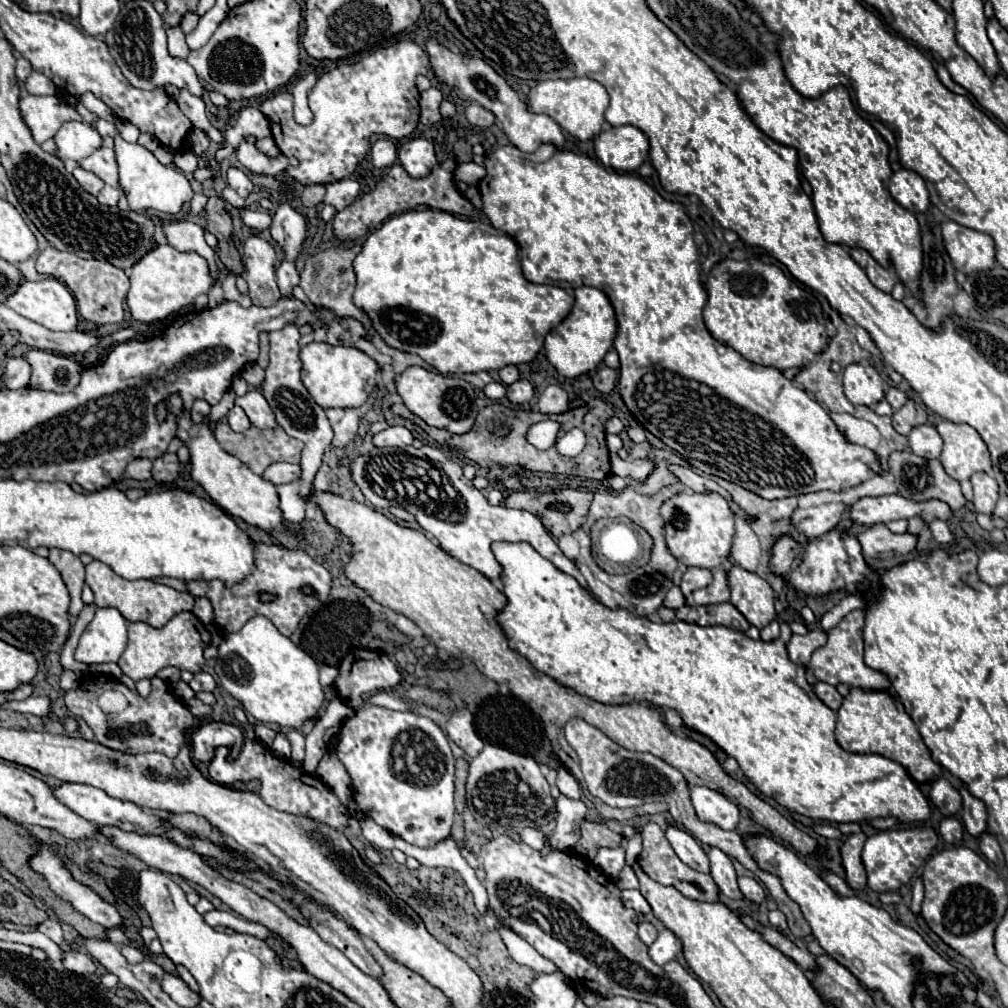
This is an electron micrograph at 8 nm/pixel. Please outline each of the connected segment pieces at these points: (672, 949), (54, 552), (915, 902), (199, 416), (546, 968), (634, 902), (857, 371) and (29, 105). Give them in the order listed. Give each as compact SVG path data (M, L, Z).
M664 929L664 931L660 931L658 939L648 947L648 955L652 957L654 963L664 965L664 963L672 961L680 949L682 949L682 945L674 937L674 933L668 931L668 929Z
M50 549L48 561L58 569L58 573L62 575L62 581L68 587L70 593L70 607L68 613L70 617L78 617L78 613L82 611L84 603L80 599L82 595L82 585L84 585L84 565L80 561L80 557L72 555L70 551L62 551L62 549Z
M916 879L914 887L912 887L912 907L910 907L914 913L920 913L922 899L924 899L924 887L922 887L922 881Z
M196 399L194 411L192 411L192 421L200 423L200 421L204 421L208 417L208 413L210 413L210 405L204 403L204 399Z
M498 923L498 929L500 929L500 935L504 937L504 943L510 951L510 957L514 961L518 961L520 965L528 965L532 967L536 973L552 973L552 971L558 971L558 967L550 961L550 959L544 959L532 945L528 945L522 937L518 937L514 931L502 927Z
M636 889L622 891L622 903L624 903L624 907L632 907L636 913L650 913L650 905Z
M852 363L844 369L844 395L854 405L874 407L884 399L884 381L872 365Z
M26 95L20 99L20 113L26 125L30 127L36 143L52 139L64 121L84 121L82 115L72 105L66 105L56 95L52 97Z

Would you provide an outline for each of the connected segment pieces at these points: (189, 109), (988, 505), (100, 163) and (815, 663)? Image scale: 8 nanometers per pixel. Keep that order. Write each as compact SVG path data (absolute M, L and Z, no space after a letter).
M180 91L180 95L176 97L176 103L178 103L178 107L184 111L184 115L192 121L192 125L196 127L196 129L202 129L206 135L208 135L208 139L212 139L214 143L222 143L224 141L224 133L220 131L220 129L216 129L214 125L212 125L212 121L208 119L208 115L206 115L206 107L204 107L204 101L202 99L198 99L198 97L194 97L194 95L190 95L188 91Z
M976 473L970 477L974 487L974 509L976 513L992 513L998 501L998 485L986 473Z
M100 147L100 149L96 149L90 157L82 159L78 165L84 167L86 171L92 171L94 175L98 175L106 185L120 189L118 165L116 165L114 149L112 147Z
M856 609L850 611L834 629L828 631L828 643L812 653L810 669L814 671L818 681L838 685L846 683L848 687L860 687L860 689L874 689L874 691L888 691L890 683L888 679L872 671L864 665L864 641L862 641L862 627L864 627L864 611Z

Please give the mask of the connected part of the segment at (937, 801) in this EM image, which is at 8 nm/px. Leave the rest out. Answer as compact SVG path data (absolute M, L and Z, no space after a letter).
M938 777L936 781L932 781L930 787L930 799L932 803L944 813L944 815L954 815L962 809L962 797L960 791L944 777Z

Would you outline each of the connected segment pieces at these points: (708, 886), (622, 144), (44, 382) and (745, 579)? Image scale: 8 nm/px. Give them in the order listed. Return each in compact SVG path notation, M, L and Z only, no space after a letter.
M646 823L642 827L642 839L644 839L644 847L642 853L638 857L638 863L642 865L642 869L650 875L650 879L662 883L662 885L672 885L676 887L682 895L690 897L690 899L698 899L698 901L718 901L718 887L714 883L714 879L706 873L698 873L694 869L690 869L688 865L684 865L678 855L672 851L668 839L664 839L664 831L656 825L656 823Z
M632 125L612 127L594 140L594 149L605 167L632 173L648 159L648 137Z
M32 349L26 353L26 359L32 365L30 385L34 389L68 393L68 391L74 391L80 383L82 367L66 355Z
M730 565L728 587L730 603L748 619L750 625L762 629L776 617L774 591L756 573L750 573L738 565Z

